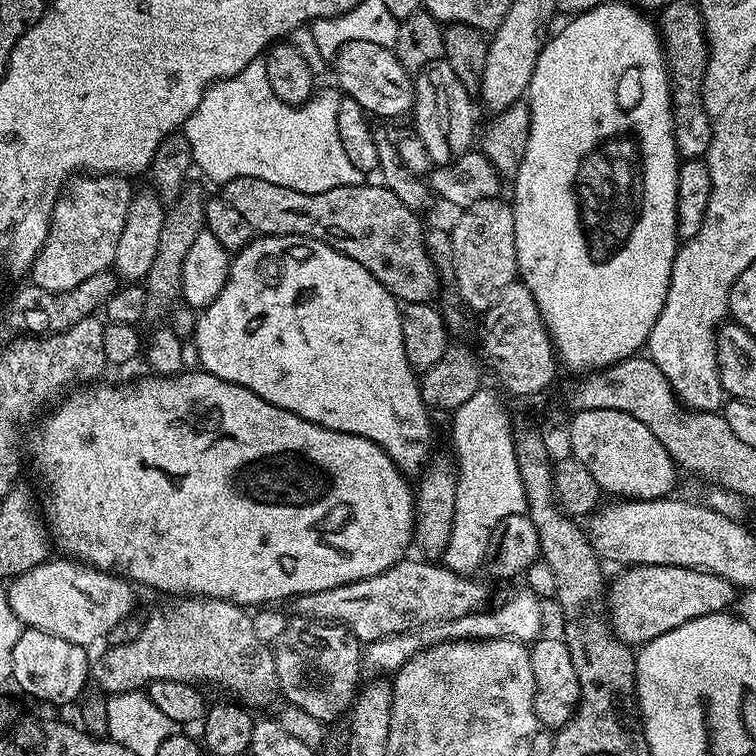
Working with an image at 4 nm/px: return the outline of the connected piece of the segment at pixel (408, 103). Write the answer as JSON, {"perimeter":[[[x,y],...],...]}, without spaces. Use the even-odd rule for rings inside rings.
{"perimeter":[[[352,41],[342,45],[334,57],[336,80],[343,95],[354,98],[365,112],[376,116],[404,116],[413,111],[416,90],[413,73],[406,71],[398,62],[395,51],[386,46],[366,41]],[[376,115],[376,116],[375,116]]]}

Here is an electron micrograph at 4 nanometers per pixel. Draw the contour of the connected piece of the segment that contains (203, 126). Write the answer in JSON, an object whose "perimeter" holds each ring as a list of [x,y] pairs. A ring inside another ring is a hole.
{"perimeter":[[[260,58],[250,62],[250,66],[246,66],[246,70],[234,74],[229,80],[217,80],[215,84],[204,91],[202,102],[198,102],[198,110],[194,110],[194,114],[190,114],[190,118],[182,129],[183,136],[189,140],[193,165],[197,169],[200,167],[210,179],[217,180],[217,185],[220,186],[234,178],[266,178],[266,182],[278,182],[278,186],[290,186],[290,190],[325,192],[326,190],[334,190],[338,186],[354,186],[365,183],[365,173],[356,169],[354,162],[350,162],[350,158],[346,158],[346,150],[342,150],[342,141],[338,139],[338,102],[341,93],[335,87],[332,88],[324,88],[321,92],[319,89],[306,103],[299,106],[282,102],[276,97],[274,90],[270,90],[270,82],[266,78],[266,66],[263,59]]]}

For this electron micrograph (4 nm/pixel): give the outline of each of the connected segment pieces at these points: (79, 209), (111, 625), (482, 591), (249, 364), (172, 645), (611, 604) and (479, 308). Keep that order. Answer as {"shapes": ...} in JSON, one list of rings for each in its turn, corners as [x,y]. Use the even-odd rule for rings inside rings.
{"shapes":[[[[84,174],[79,178],[69,179],[56,200],[46,242],[32,264],[31,283],[47,292],[65,292],[74,290],[78,282],[86,282],[90,274],[98,274],[112,268],[114,250],[118,250],[118,234],[122,234],[126,210],[130,210],[134,195],[134,188],[127,183],[131,184],[120,174]]],[[[49,558],[43,564],[34,566],[21,576],[15,577],[7,585],[10,610],[14,610],[21,625],[37,628],[58,638],[66,638],[66,642],[91,646],[95,640],[110,635],[135,610],[137,589],[123,576],[100,572],[97,568],[89,568],[87,564],[81,564],[71,558],[59,559]]],[[[405,558],[382,574],[374,574],[365,580],[297,596],[295,615],[306,620],[343,624],[362,642],[371,642],[384,636],[415,632],[428,624],[462,618],[481,611],[489,603],[488,588],[476,580],[475,575],[454,573],[441,563],[419,559]]],[[[257,235],[244,249],[231,257],[228,265],[228,281],[226,286],[222,286],[222,294],[218,294],[218,298],[210,302],[210,306],[206,306],[199,313],[194,335],[196,356],[200,359],[199,367],[203,371],[214,374],[226,382],[234,382],[258,394],[258,398],[282,410],[290,410],[296,416],[306,418],[318,426],[366,438],[378,445],[397,464],[401,472],[411,474],[417,471],[416,473],[419,473],[427,465],[434,452],[432,420],[428,417],[430,409],[420,396],[420,380],[414,369],[408,365],[406,346],[402,346],[400,310],[401,305],[396,297],[388,293],[386,286],[382,286],[382,282],[378,282],[378,278],[374,278],[374,274],[370,274],[366,266],[354,262],[354,258],[305,236]]],[[[185,596],[168,598],[161,608],[156,608],[148,616],[148,621],[140,628],[133,640],[124,640],[113,648],[108,648],[90,664],[90,680],[97,689],[109,697],[123,692],[134,692],[154,683],[156,680],[182,682],[195,686],[217,684],[236,696],[254,700],[258,704],[268,704],[277,699],[278,674],[276,673],[275,651],[254,631],[251,615],[241,605],[231,604],[209,596]]],[[[634,564],[623,569],[624,572],[616,581],[606,588],[606,619],[612,626],[612,633],[622,643],[629,646],[643,646],[654,638],[682,626],[682,622],[690,622],[694,618],[702,618],[706,614],[723,612],[731,609],[736,600],[738,589],[726,578],[713,572],[703,572],[697,568],[686,566],[654,566],[653,564]]],[[[497,198],[474,202],[474,206],[459,213],[456,225],[450,228],[454,250],[455,291],[473,313],[483,314],[502,294],[506,286],[517,279],[514,250],[514,214],[507,199]]]]}

